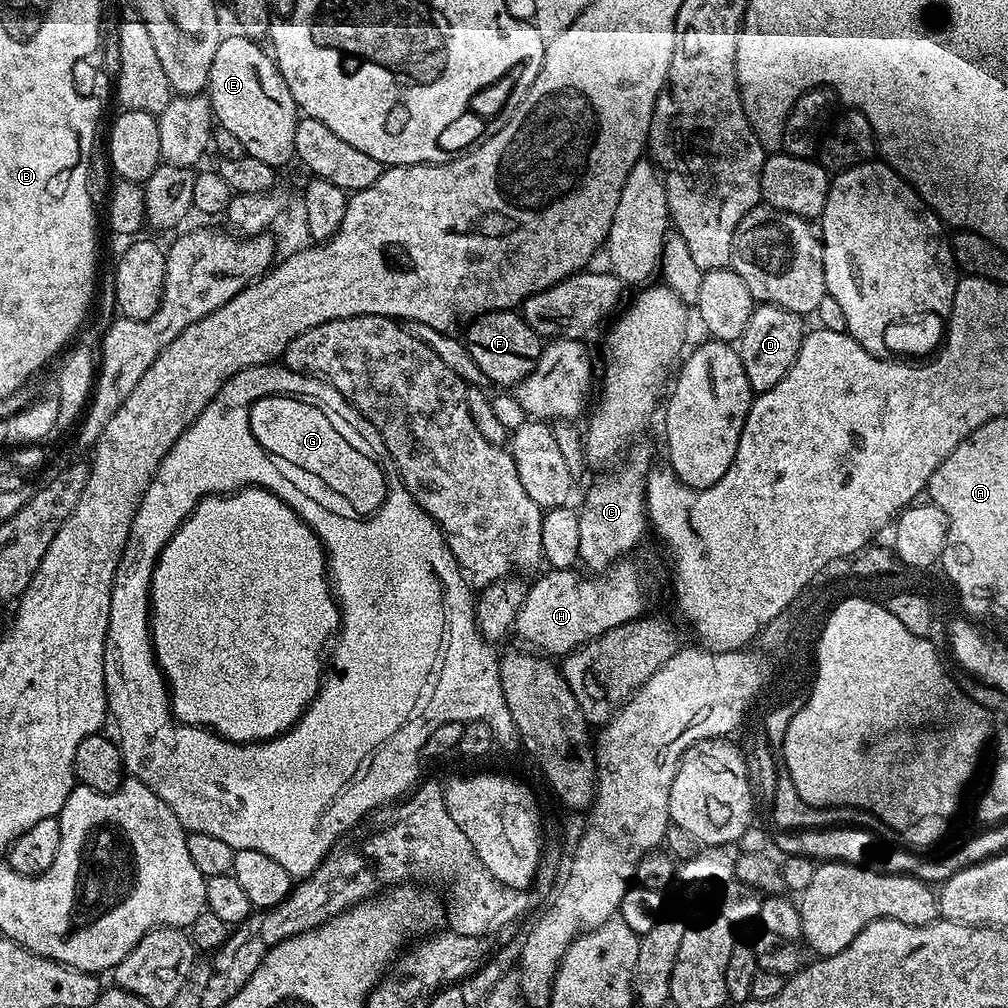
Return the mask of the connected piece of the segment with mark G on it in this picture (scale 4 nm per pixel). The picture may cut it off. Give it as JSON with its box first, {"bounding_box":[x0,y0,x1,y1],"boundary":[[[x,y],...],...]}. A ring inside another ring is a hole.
{"bounding_box":[248,396,390,518],"boundary":[[[263,396],[261,400],[252,403],[248,410],[248,421],[254,438],[263,448],[272,448],[272,452],[280,452],[280,456],[288,456],[288,460],[296,460],[296,464],[304,464],[304,468],[312,468],[312,472],[324,476],[324,480],[328,480],[332,488],[344,492],[344,496],[348,496],[348,500],[352,500],[352,504],[360,508],[361,518],[371,516],[382,506],[390,487],[389,481],[384,481],[385,469],[376,464],[374,458],[362,454],[362,450],[358,450],[356,439],[346,438],[341,434],[334,422],[330,422],[330,418],[326,418],[326,414],[318,410],[318,406],[307,400],[298,400],[295,396]]]}

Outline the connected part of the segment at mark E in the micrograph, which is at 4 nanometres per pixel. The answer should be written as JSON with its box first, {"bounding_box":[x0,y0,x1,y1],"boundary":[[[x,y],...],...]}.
{"bounding_box":[206,34,298,169],"boundary":[[[239,34],[225,35],[214,53],[214,62],[210,66],[206,95],[212,104],[212,115],[219,127],[230,130],[238,142],[242,142],[247,155],[258,158],[258,162],[266,162],[272,168],[283,169],[283,164],[293,163],[296,147],[294,146],[294,130],[298,119],[298,109],[286,82],[282,78],[280,68],[275,59],[267,51],[260,49],[255,40]]]}

